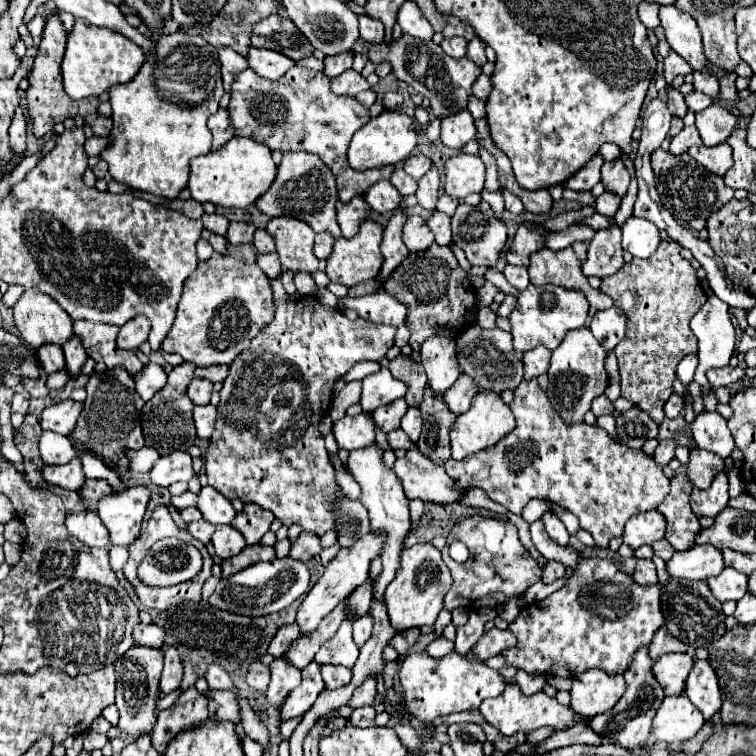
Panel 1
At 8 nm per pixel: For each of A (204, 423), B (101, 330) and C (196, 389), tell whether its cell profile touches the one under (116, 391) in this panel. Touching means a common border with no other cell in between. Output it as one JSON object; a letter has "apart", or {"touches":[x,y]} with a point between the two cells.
{"A":"apart","B":{"touches":[123,368]},"C":"apart"}

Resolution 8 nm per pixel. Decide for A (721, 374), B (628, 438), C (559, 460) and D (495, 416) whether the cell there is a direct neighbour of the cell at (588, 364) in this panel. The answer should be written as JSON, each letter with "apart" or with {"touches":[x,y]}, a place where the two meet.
{"A":"apart","B":"apart","C":{"touches":[558,412]},"D":"apart"}

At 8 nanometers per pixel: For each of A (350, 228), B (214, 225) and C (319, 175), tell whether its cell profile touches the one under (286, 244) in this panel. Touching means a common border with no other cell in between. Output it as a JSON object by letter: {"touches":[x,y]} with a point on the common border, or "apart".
{"A":"apart","B":"apart","C":{"touches":[298,219]}}

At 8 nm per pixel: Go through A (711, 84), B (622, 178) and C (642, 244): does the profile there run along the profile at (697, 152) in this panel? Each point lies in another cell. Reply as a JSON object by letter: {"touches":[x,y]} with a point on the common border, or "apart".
{"A":"apart","B":"apart","C":"apart"}

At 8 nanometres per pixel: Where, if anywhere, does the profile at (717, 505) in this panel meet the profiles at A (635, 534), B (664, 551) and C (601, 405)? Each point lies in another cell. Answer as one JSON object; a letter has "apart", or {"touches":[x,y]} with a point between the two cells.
{"A":"apart","B":"apart","C":"apart"}

